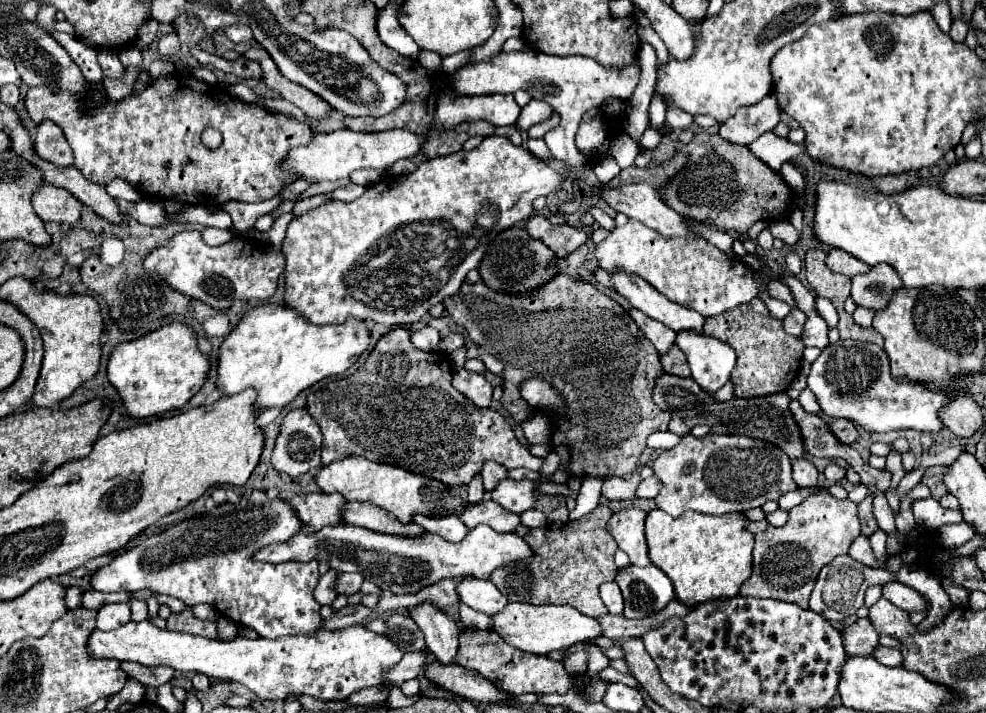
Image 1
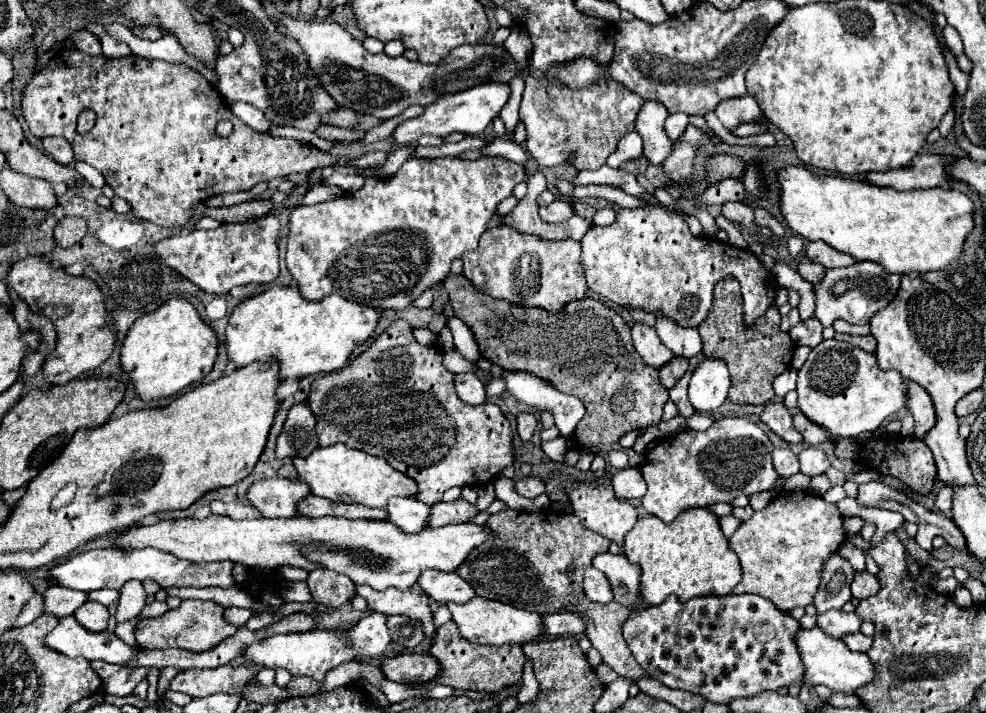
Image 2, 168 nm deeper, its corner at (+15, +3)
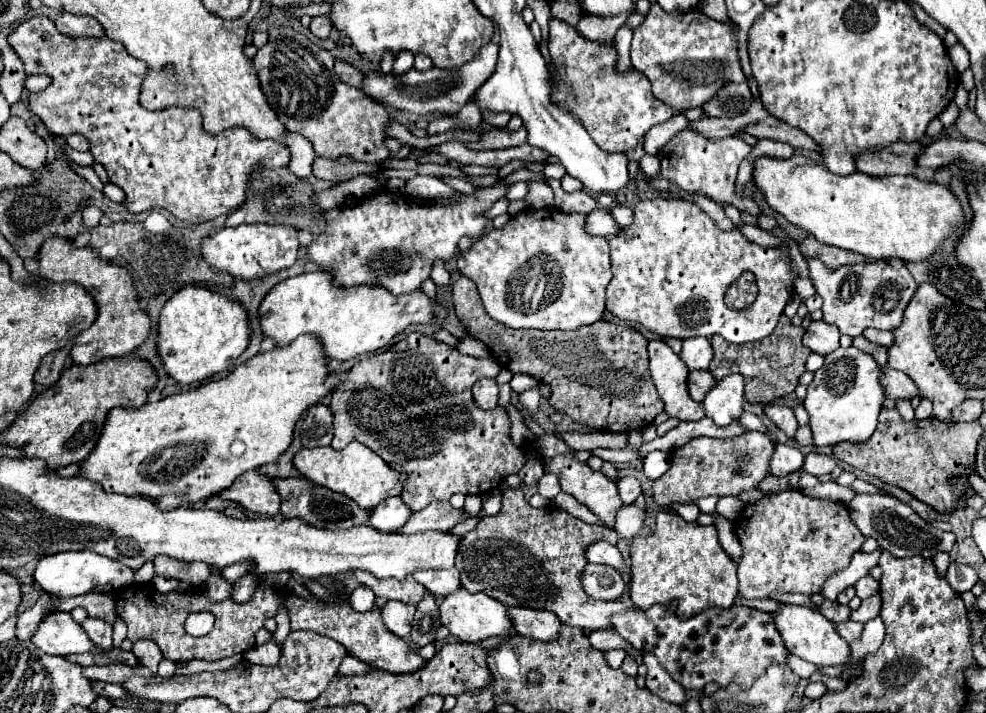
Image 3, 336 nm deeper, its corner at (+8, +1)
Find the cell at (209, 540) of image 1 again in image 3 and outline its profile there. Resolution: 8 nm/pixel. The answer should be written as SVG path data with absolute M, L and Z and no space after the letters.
M67 551L67 553L55 553L51 557L45 557L39 561L33 577L45 593L53 593L59 597L93 593L97 587L111 587L111 591L119 593L131 585L131 569L127 569L119 561L111 561L109 557L91 551Z

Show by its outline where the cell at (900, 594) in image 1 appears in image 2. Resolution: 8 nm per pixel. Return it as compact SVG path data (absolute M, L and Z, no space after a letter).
M856 573L854 581L852 581L852 597L856 599L866 599L876 595L876 591L880 589L880 583L876 579L876 575L872 573Z

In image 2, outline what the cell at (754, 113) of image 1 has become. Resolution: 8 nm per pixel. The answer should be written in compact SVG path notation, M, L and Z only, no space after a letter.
M744 95L744 97L736 97L732 101L722 101L720 107L716 109L720 121L724 127L732 129L738 123L748 123L754 121L756 117L762 115L756 99L752 95Z

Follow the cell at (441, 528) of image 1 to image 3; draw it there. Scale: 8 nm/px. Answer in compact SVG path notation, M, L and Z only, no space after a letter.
M389 497L387 501L381 501L371 515L369 525L379 529L379 531L399 531L405 523L407 517L411 517L411 509L405 505L401 497Z

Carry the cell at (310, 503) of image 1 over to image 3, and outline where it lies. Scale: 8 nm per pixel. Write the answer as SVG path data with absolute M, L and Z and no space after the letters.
M249 471L235 479L235 483L219 493L223 499L239 503L243 509L249 509L259 515L277 517L281 497L273 485L271 477L265 477L257 471Z

